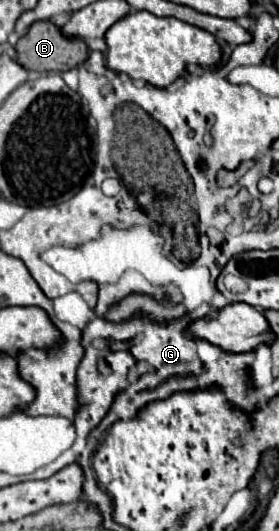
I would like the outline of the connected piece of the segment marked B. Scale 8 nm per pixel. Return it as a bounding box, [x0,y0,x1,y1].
[17,21,87,71]

